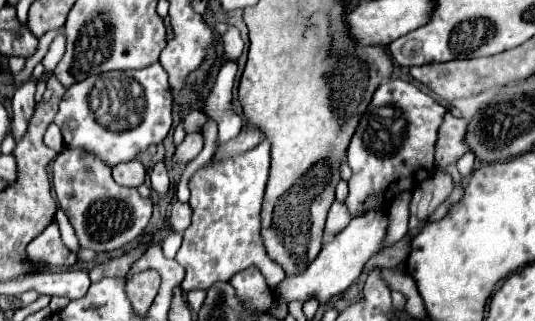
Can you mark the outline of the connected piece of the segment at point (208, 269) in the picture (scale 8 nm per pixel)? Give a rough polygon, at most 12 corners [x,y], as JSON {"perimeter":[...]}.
{"perimeter":[[271,143],[211,159],[189,179],[193,219],[175,257],[183,293],[265,253],[261,203]]}

